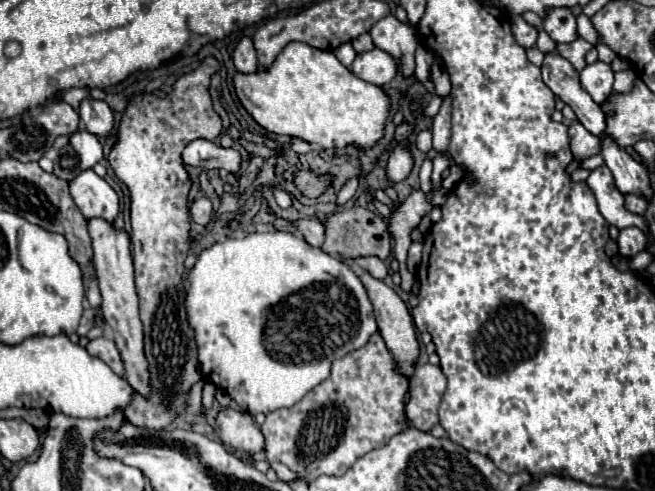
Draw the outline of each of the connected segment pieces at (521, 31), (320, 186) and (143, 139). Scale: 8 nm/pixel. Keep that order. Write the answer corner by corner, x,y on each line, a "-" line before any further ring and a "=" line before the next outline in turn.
512,16
512,32
514,32
514,38
520,46
524,48
530,48
536,44
536,38
538,38
538,28
528,24
522,16
=
296,170
294,172
294,186
306,198
322,196
334,182
332,174
318,174
314,170
=
206,58
194,72
188,72
182,76
180,86
174,86
172,92
166,98
156,98
152,94
134,96
122,116
120,122
120,136
116,146
112,148
108,162
118,176
120,182
124,182
130,190
130,216
132,216
132,242
134,242
134,270
136,270
136,288
140,296
140,318
144,324
144,350
146,358
150,362
150,384
152,392
150,398
142,398
140,394
134,394
130,406
124,410
124,416
128,422
132,422
138,428
154,428
160,430
168,426
178,412
184,412
186,392
188,388
202,378
196,358
196,342
194,342
194,330
186,322
184,312
184,258
190,248
190,234
188,234
188,174
184,168
184,162
180,158
182,150
196,138
214,140
222,132
222,120
212,108
212,96
210,96
210,78
220,70
220,64
216,58

